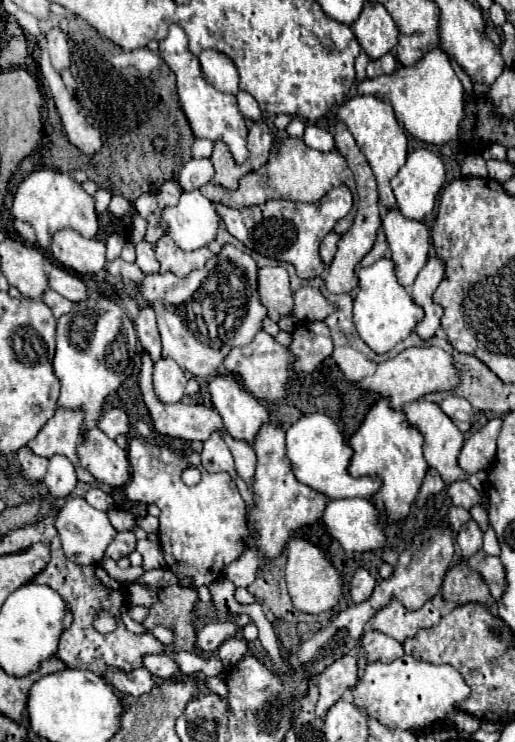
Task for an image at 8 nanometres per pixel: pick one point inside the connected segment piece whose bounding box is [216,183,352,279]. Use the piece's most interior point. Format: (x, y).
(290, 231)

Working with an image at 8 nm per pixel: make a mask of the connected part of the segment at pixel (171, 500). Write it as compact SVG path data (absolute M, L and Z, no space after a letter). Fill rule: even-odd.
M134 437L128 443L130 481L124 487L124 495L130 501L154 503L160 509L160 547L164 553L166 569L176 575L178 581L190 579L192 587L202 587L218 581L224 569L236 561L248 541L246 503L228 473L208 473L200 465L200 453L184 455L166 445L152 445L142 437ZM194 465L202 471L202 481L194 487L184 485L180 473L184 467Z

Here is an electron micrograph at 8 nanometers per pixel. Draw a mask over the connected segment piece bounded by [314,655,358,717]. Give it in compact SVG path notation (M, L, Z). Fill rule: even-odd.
M344 655L332 665L328 665L322 673L314 677L318 689L320 689L320 699L316 707L316 715L322 717L358 679L358 659Z

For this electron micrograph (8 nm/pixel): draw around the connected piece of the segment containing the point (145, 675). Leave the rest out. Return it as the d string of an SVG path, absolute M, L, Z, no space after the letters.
M140 667L140 669L132 669L128 673L124 673L124 669L106 669L104 677L112 683L114 689L118 689L122 695L130 695L130 697L140 697L142 693L148 693L156 683L152 679L152 675Z

